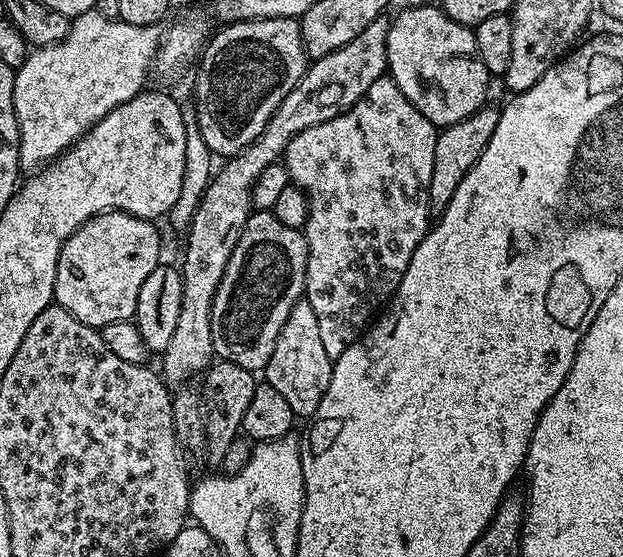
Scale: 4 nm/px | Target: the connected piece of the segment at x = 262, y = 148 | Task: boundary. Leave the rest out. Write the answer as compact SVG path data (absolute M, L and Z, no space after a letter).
M384 18L370 22L370 26L366 26L358 38L346 42L346 46L325 56L315 57L304 71L298 86L294 86L278 110L274 110L270 122L266 122L266 130L262 130L262 134L250 142L246 150L237 156L227 157L221 163L224 164L221 168L219 165L200 200L198 210L194 210L192 223L186 229L188 245L184 248L184 264L179 265L182 310L178 313L174 338L170 338L170 346L166 346L162 353L162 376L169 385L187 385L195 372L203 373L213 363L214 294L218 294L218 282L222 282L222 274L226 274L226 262L230 262L230 254L234 254L234 246L238 246L238 238L253 214L252 191L262 170L277 163L283 157L286 146L290 146L292 139L302 134L302 130L330 122L330 118L338 118L353 108L358 98L362 98L362 94L366 94L366 90L370 90L370 86L374 86L374 82L387 73L388 26L389 21Z

